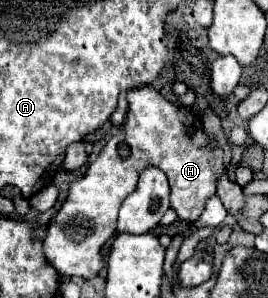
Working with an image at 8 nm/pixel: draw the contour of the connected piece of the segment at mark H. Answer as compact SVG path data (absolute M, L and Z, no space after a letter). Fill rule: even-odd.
M140 88L140 90L128 92L128 118L126 118L122 132L118 136L110 138L108 144L102 148L102 152L98 154L98 158L88 166L86 174L80 180L74 180L70 184L70 196L60 206L58 214L50 220L50 226L48 226L48 232L46 232L42 246L44 246L44 254L46 254L48 262L56 268L58 274L90 280L104 268L104 262L100 258L100 248L114 234L120 204L134 190L134 184L138 180L138 172L150 164L158 166L160 170L164 170L168 174L170 204L178 212L178 218L186 220L186 222L192 222L200 216L206 198L216 192L216 180L224 172L222 150L208 148L208 136L204 134L202 124L196 118L190 120L190 110L172 106L162 94L158 94L152 88ZM120 142L126 142L130 146L128 156L120 156L120 152L118 152Z

